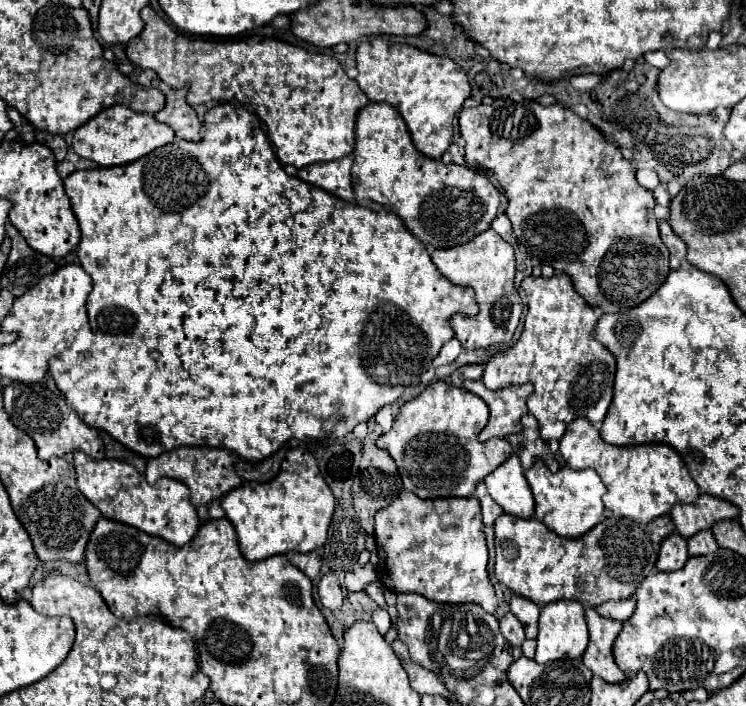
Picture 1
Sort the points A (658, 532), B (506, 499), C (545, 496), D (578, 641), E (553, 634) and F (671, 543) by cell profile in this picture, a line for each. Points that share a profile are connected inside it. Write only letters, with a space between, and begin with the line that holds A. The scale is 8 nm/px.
A
B
C
D E
F

